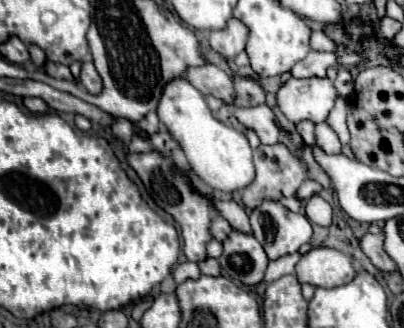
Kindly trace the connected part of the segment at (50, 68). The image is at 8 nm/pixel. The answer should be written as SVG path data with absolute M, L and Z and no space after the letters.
M46 60L42 70L44 70L48 76L52 76L52 78L64 78L64 80L72 80L70 68L68 68L68 66L64 66L64 64L54 64L54 62Z

